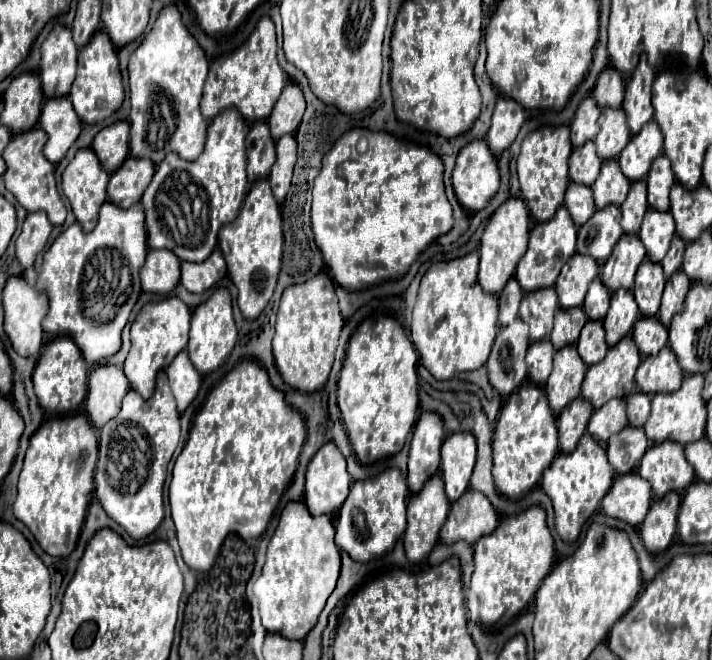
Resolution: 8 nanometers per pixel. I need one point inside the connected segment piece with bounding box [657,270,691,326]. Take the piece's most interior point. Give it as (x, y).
(676, 287)

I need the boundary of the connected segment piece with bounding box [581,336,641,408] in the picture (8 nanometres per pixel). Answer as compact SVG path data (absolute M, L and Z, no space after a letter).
M627 336L619 340L609 348L599 364L589 366L581 386L581 396L595 408L611 398L627 398L627 394L635 390L635 372L639 364L641 356L633 338Z

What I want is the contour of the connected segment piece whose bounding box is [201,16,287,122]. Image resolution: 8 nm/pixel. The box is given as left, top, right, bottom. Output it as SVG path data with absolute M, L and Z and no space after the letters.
M263 16L253 34L231 54L219 56L211 68L209 78L205 82L203 98L201 98L201 112L203 118L211 120L221 110L235 106L245 120L259 120L271 114L273 104L277 102L283 86L287 84L287 74L281 70L277 62L277 40L275 40L275 24L269 16Z

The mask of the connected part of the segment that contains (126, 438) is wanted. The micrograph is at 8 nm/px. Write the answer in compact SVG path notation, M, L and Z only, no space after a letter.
M165 372L157 374L155 394L149 400L143 400L139 392L129 390L119 414L101 428L95 494L107 516L123 526L135 540L149 536L163 520L163 482L177 442L179 412Z

